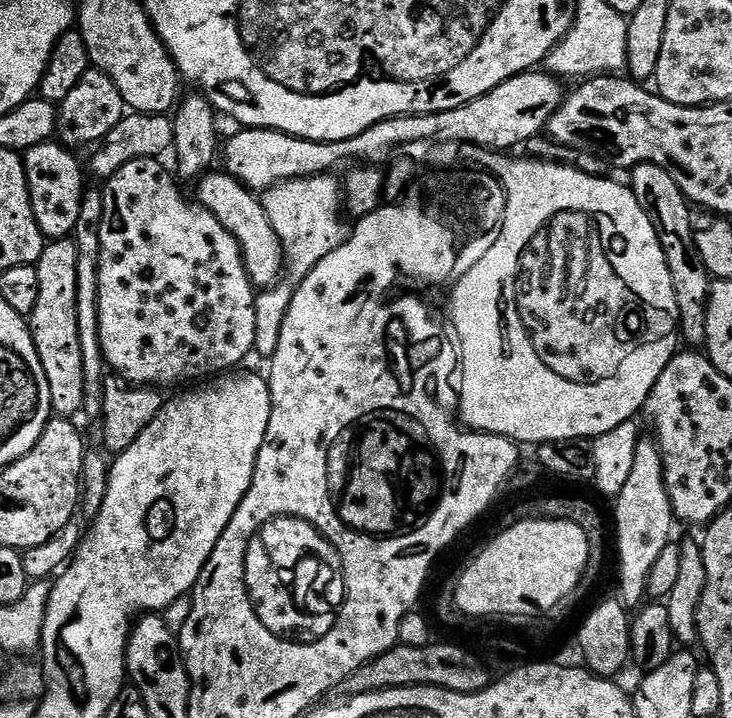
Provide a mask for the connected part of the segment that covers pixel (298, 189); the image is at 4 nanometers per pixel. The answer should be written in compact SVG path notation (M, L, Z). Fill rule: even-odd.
M321 174L318 176L303 176L297 180L282 180L279 184L275 184L274 187L267 189L263 193L262 203L264 209L266 210L266 218L270 218L270 226L274 226L274 234L278 234L280 239L280 245L284 251L284 263L286 265L286 270L288 274L292 274L294 280L299 282L303 280L304 276L309 272L314 266L318 266L318 262L322 262L322 258L326 258L326 254L330 254L334 250L338 250L338 246L342 246L346 239L346 227L340 221L340 216L342 212L342 184L339 179L335 180L335 175L332 174Z

